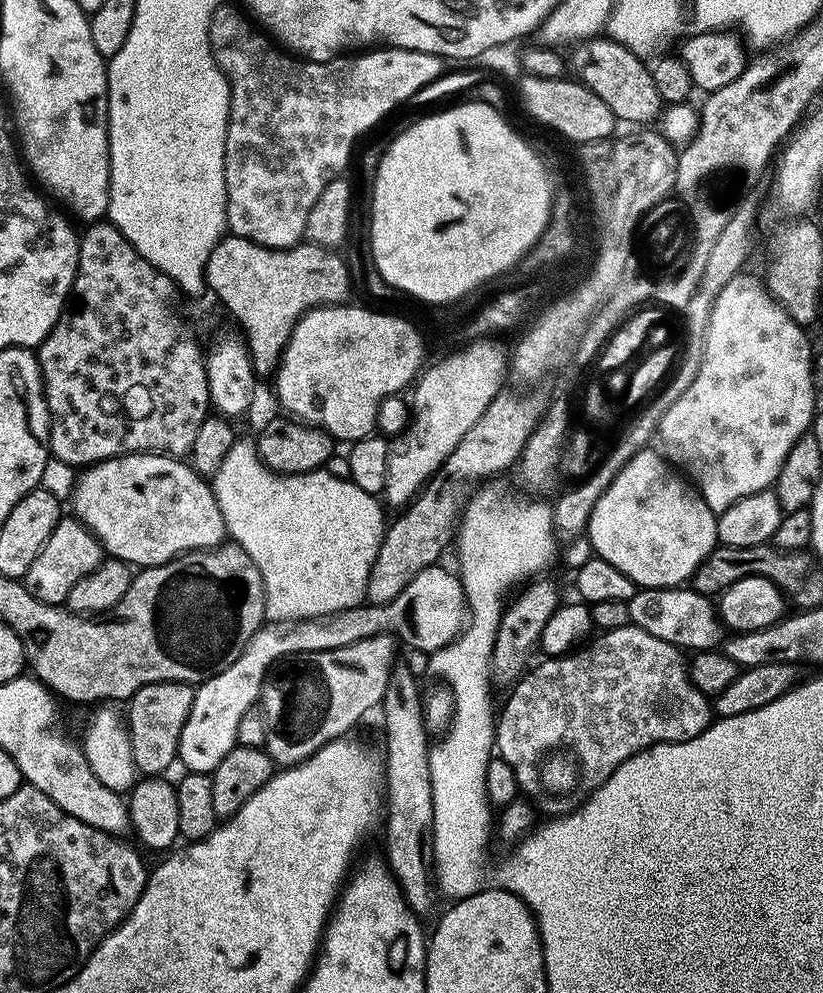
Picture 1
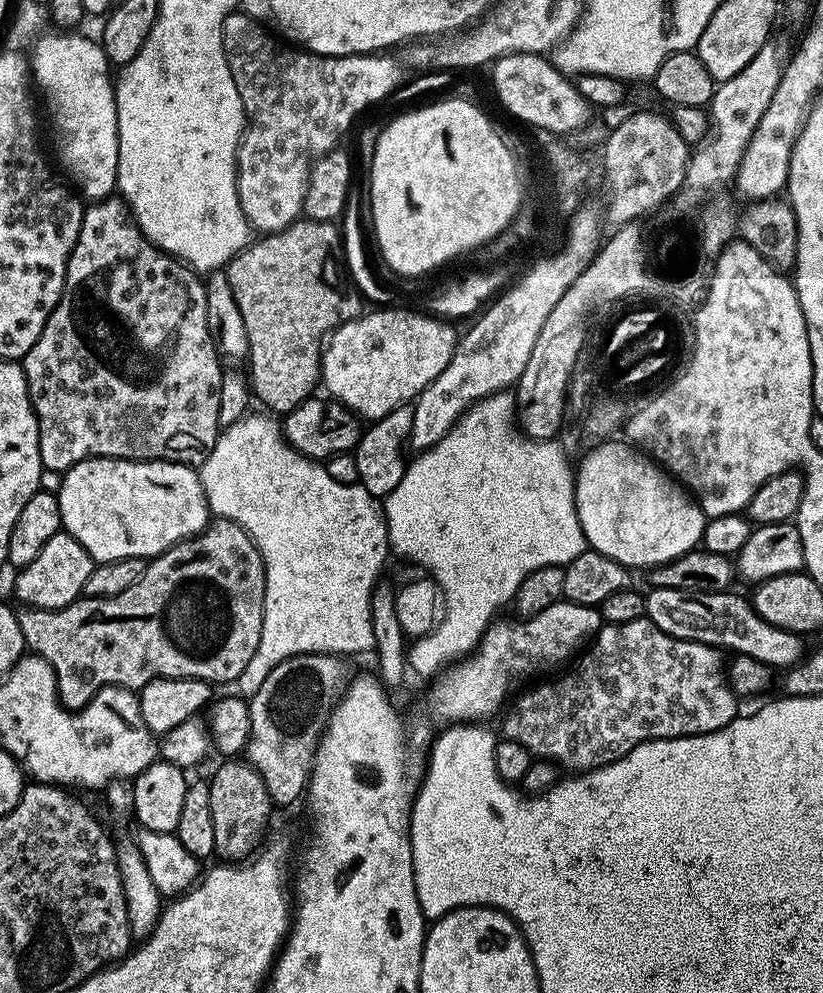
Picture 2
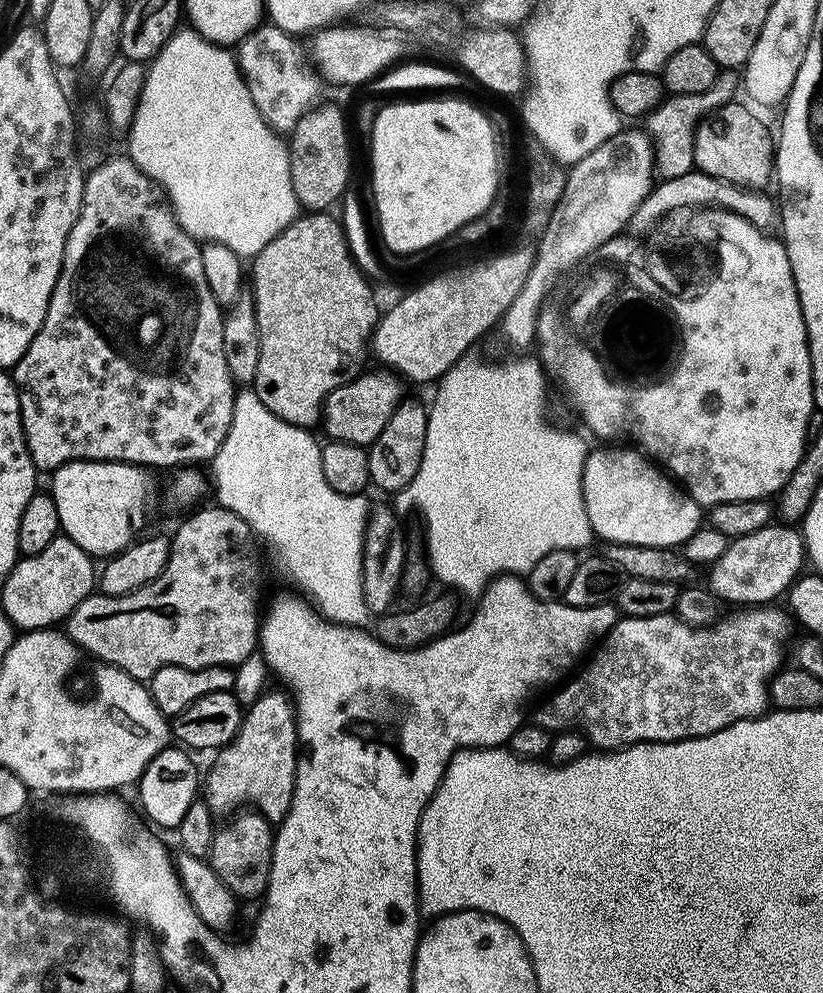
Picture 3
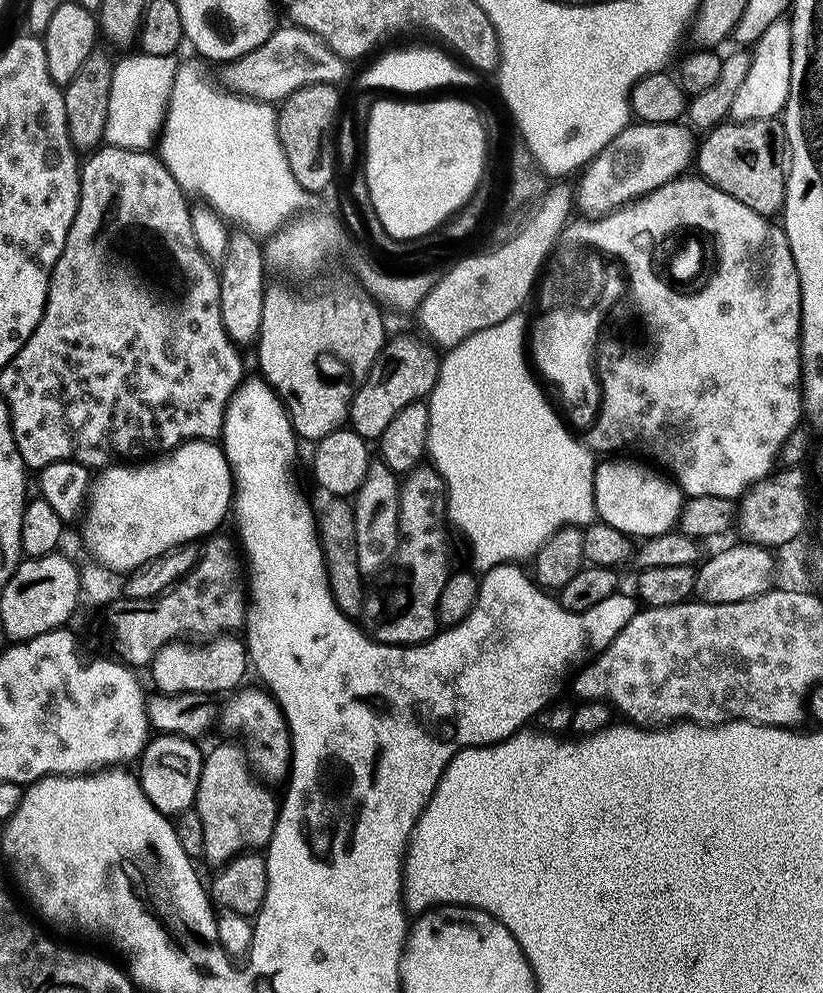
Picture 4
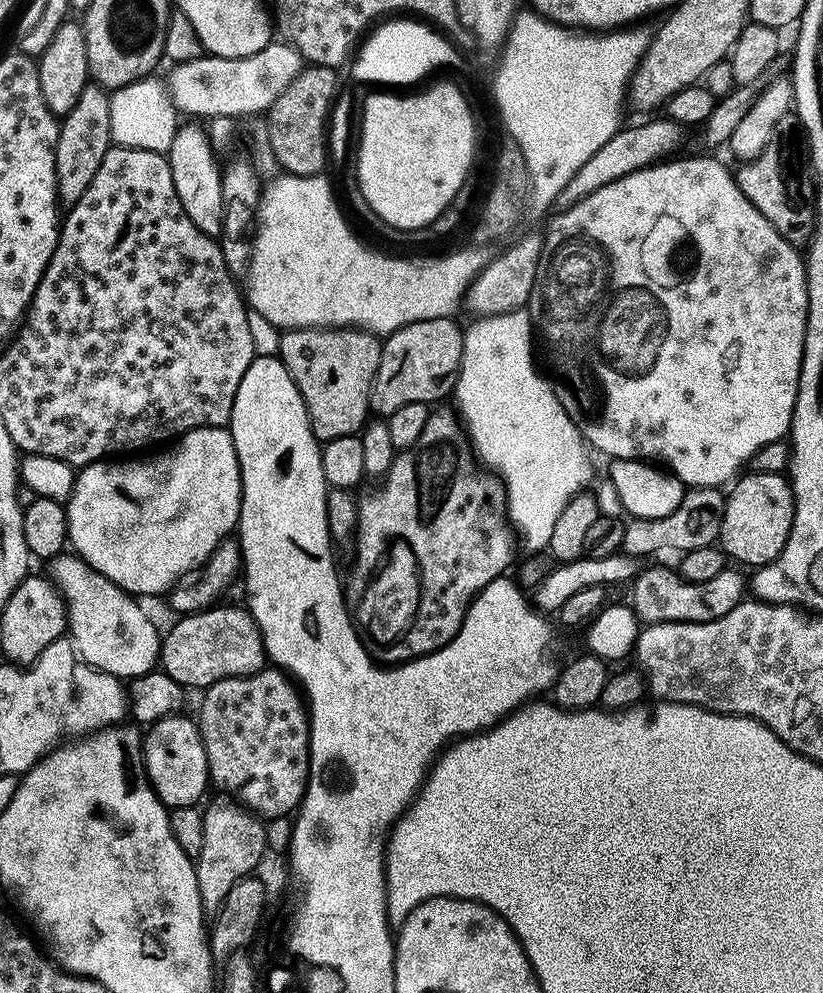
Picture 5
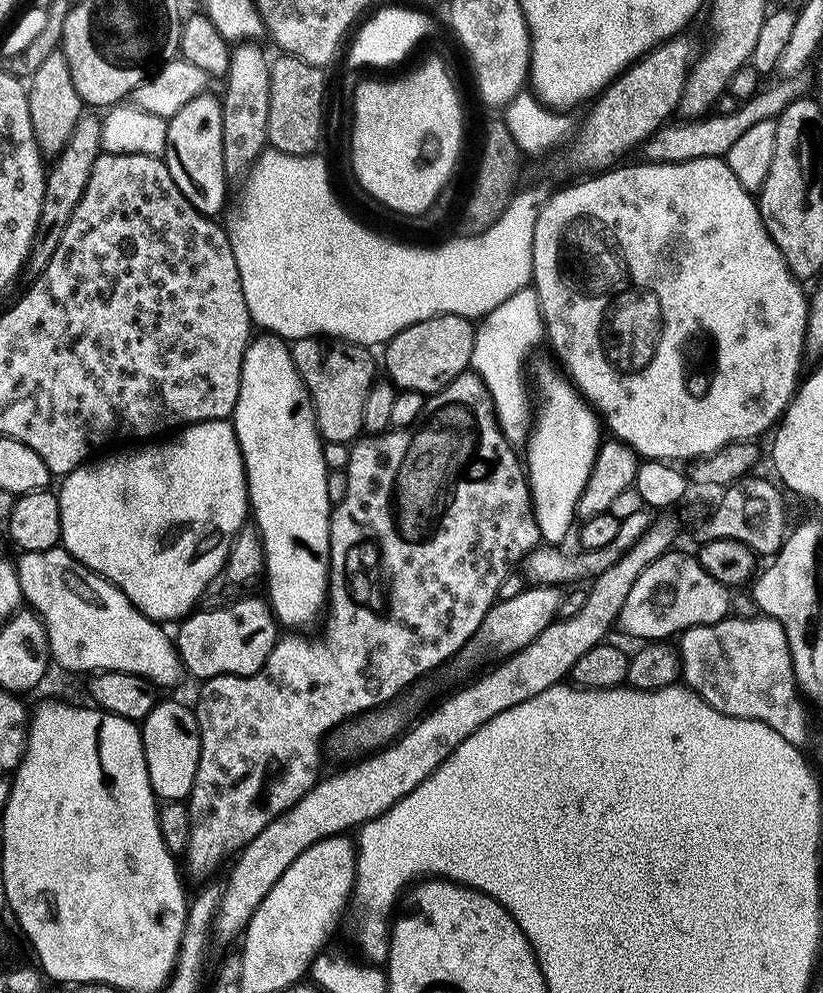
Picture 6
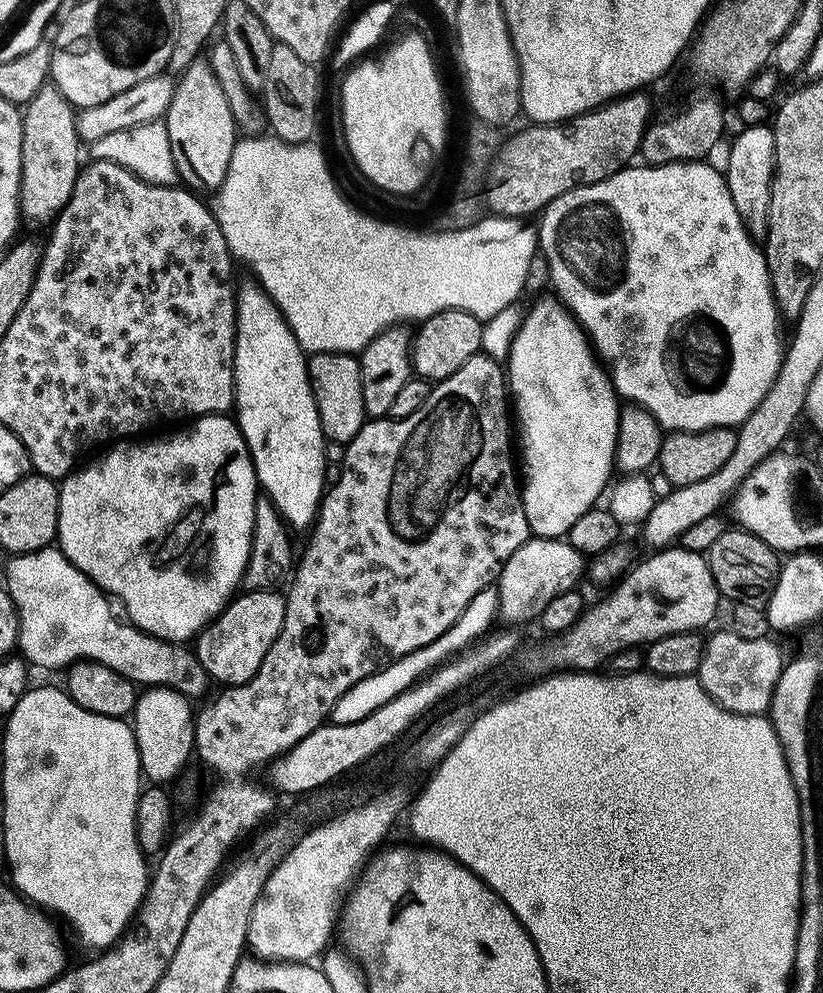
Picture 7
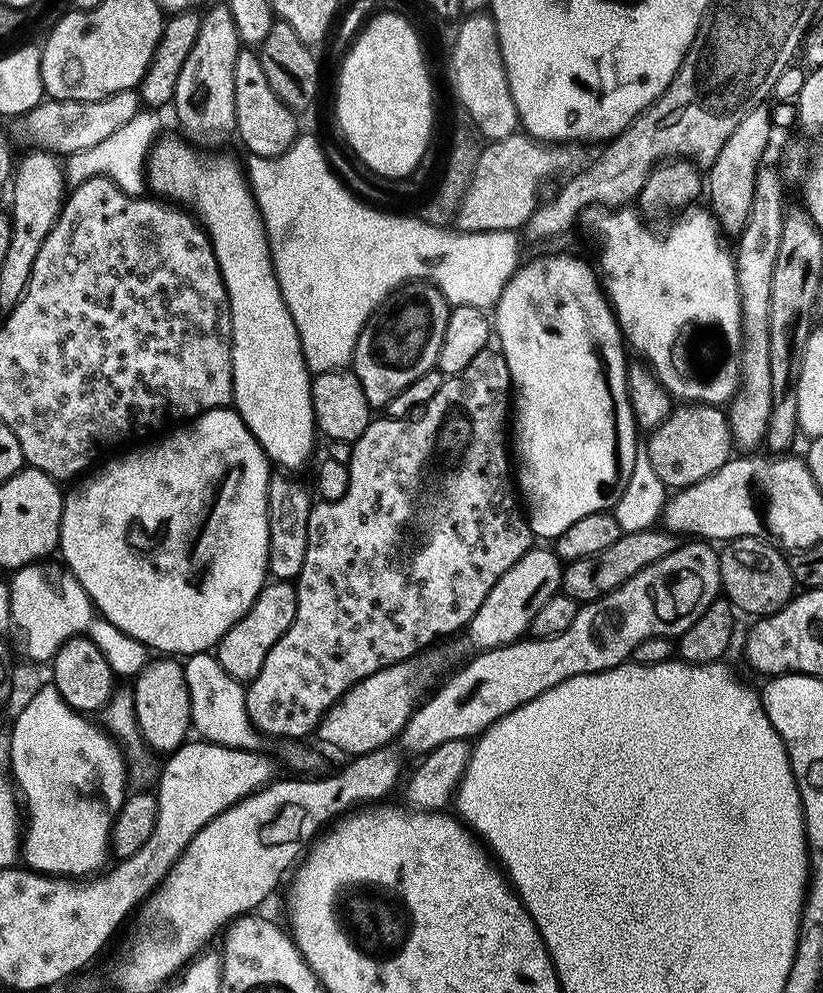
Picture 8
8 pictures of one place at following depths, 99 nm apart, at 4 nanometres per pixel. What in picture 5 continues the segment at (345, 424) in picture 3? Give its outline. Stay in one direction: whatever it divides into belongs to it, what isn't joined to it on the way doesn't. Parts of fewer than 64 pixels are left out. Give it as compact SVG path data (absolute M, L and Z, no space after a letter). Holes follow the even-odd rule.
M452 316L426 318L418 322L410 322L396 332L383 337L380 349L382 358L378 362L378 374L374 374L372 383L372 399L370 408L377 417L387 418L402 406L410 406L410 402L422 402L432 406L444 395L451 393L456 387L456 375L460 373L462 350L464 349L464 328L455 324Z

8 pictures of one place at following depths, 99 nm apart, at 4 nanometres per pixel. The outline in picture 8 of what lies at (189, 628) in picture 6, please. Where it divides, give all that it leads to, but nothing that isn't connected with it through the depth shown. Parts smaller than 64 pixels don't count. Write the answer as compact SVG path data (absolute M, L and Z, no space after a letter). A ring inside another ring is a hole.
M271 581L265 585L250 610L234 624L223 636L216 647L216 657L220 665L232 677L247 682L261 669L266 654L293 624L297 613L297 592L295 585L289 581Z

